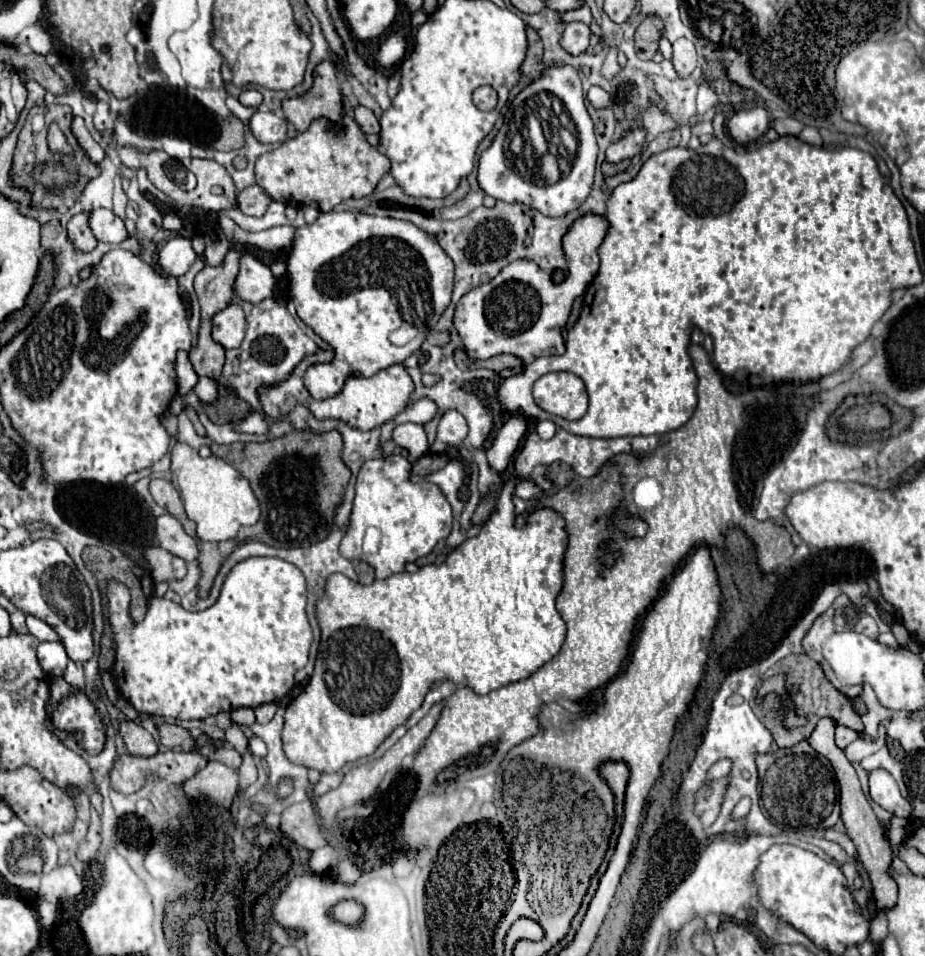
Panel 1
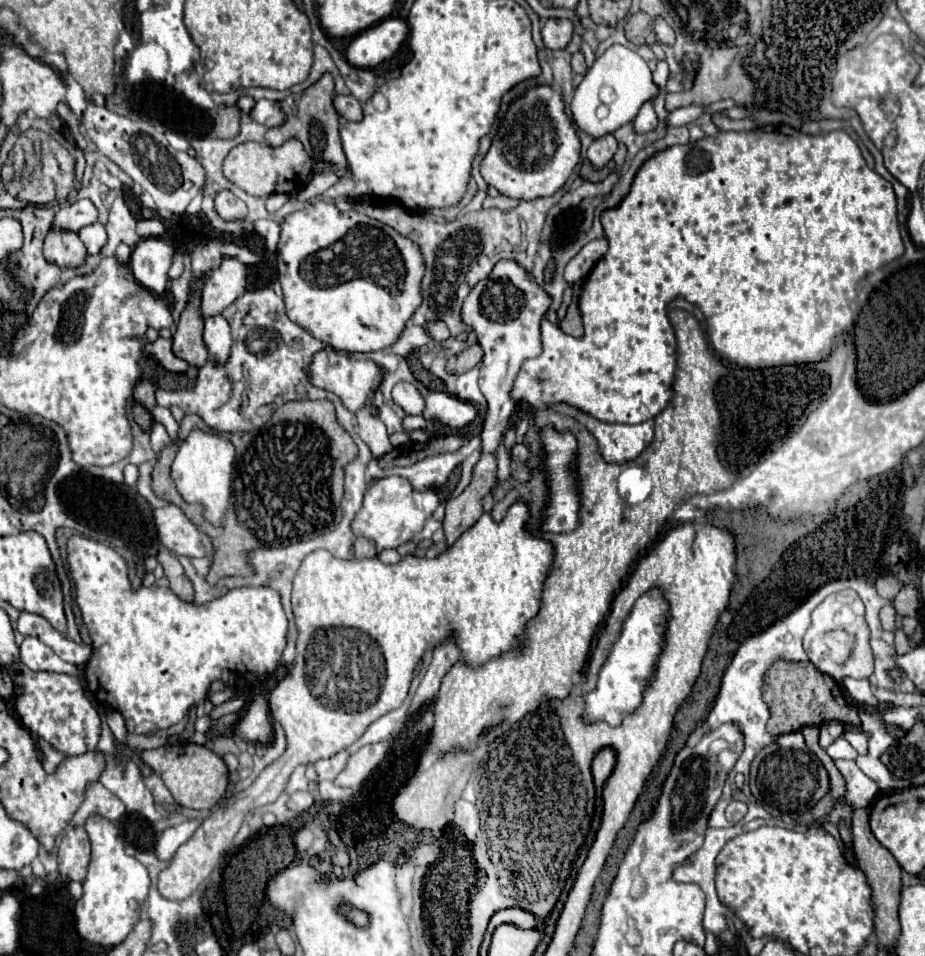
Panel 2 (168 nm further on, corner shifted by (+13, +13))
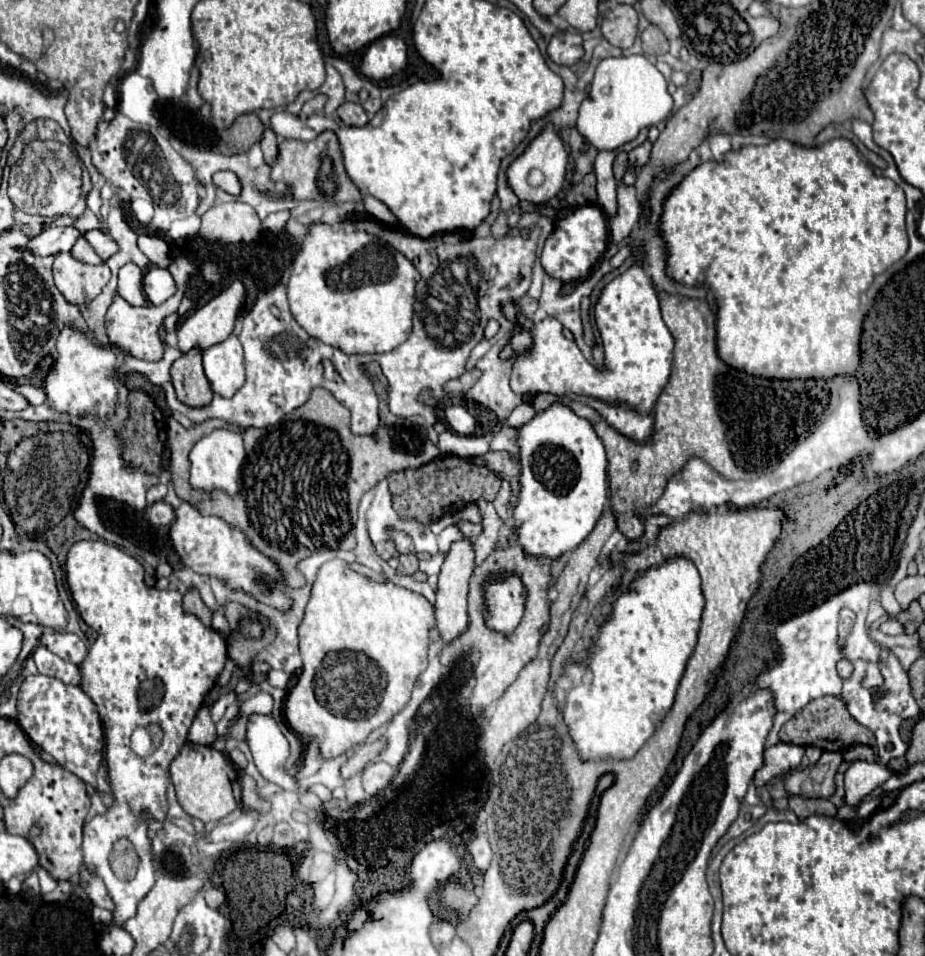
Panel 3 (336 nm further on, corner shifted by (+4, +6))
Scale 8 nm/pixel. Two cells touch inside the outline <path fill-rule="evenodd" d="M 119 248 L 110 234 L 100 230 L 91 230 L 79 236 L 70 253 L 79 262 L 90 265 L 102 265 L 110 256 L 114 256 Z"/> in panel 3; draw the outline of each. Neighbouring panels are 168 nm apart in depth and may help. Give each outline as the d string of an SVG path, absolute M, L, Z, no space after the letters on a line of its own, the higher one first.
M91 230L87 232L85 238L104 261L107 261L110 256L114 256L119 250L117 243L111 235L104 234L104 232L101 232L100 230Z
M81 235L77 238L75 245L71 247L70 253L73 258L85 264L102 265L102 263L105 262L101 259L101 256L95 252L90 242L86 240L85 235Z

